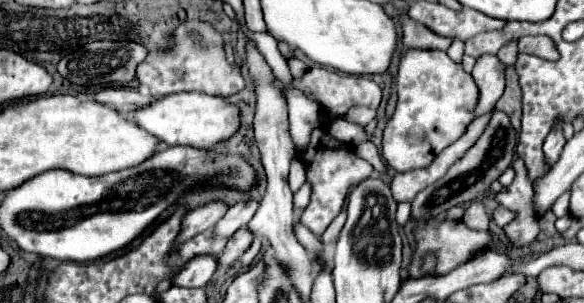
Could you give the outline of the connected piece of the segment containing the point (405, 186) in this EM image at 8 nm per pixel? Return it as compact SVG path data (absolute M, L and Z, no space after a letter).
M491 112L475 118L471 122L471 126L467 128L467 132L455 144L447 146L441 154L437 154L437 158L429 166L395 174L389 184L395 202L411 202L419 190L425 190L427 186L431 186L433 182L443 178L445 172L449 170L449 166L453 166L453 162L457 162L481 138L489 120L491 120Z

